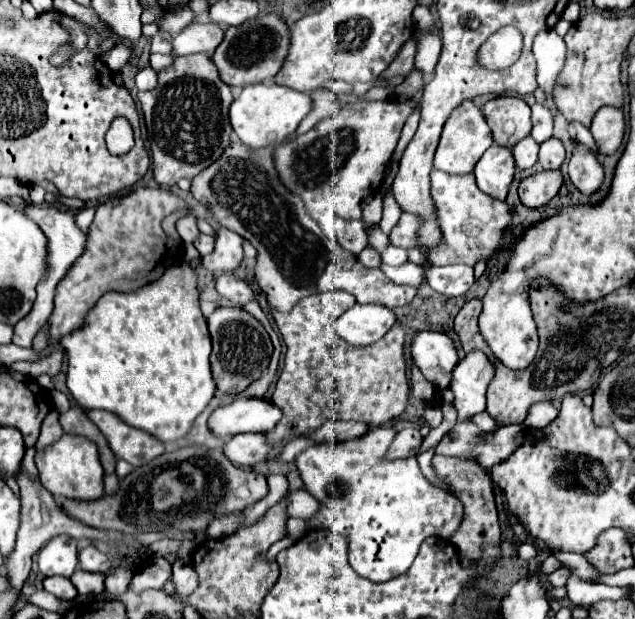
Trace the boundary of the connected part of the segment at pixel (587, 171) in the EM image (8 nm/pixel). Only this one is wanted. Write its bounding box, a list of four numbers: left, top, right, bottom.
[569,138,603,194]

